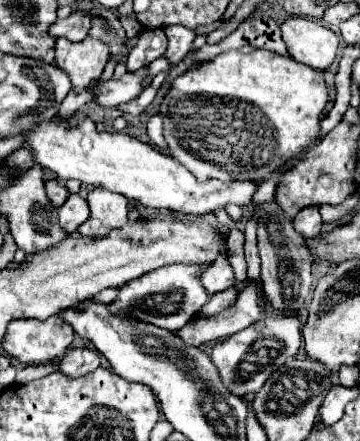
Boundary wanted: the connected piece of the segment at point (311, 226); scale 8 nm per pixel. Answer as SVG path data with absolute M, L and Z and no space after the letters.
M315 206L303 208L303 210L293 218L293 228L295 228L305 240L311 240L311 236L319 236L319 234L321 234L319 208L315 208Z

